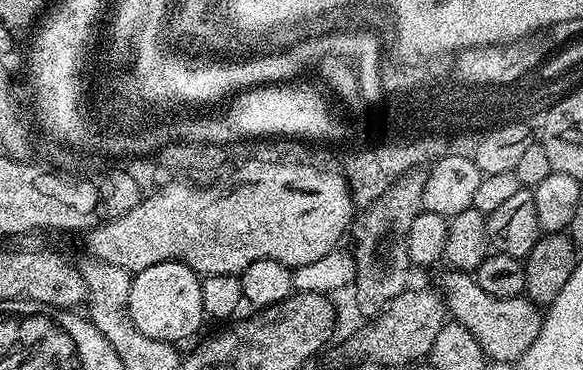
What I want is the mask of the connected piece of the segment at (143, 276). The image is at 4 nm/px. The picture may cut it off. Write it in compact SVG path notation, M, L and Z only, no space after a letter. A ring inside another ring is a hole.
M162 262L138 271L131 279L127 313L136 328L153 340L179 344L182 338L193 337L205 322L200 275L180 262Z

